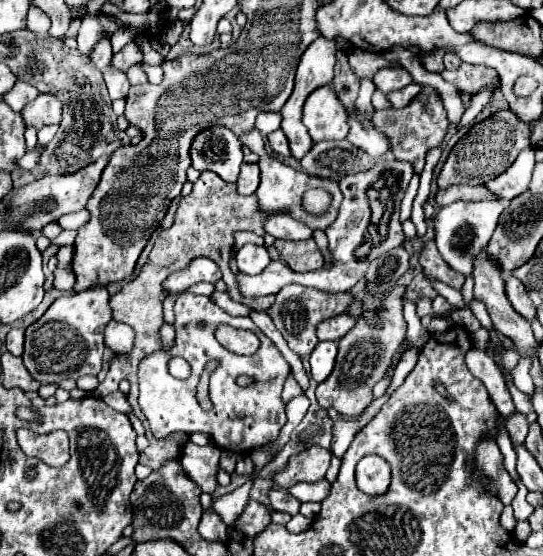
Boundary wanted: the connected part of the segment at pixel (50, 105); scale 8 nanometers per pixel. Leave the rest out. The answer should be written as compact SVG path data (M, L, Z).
M40 93L32 103L28 103L22 109L22 117L26 125L32 125L36 129L42 129L50 123L60 123L62 119L62 107L64 101L58 99L52 93Z

